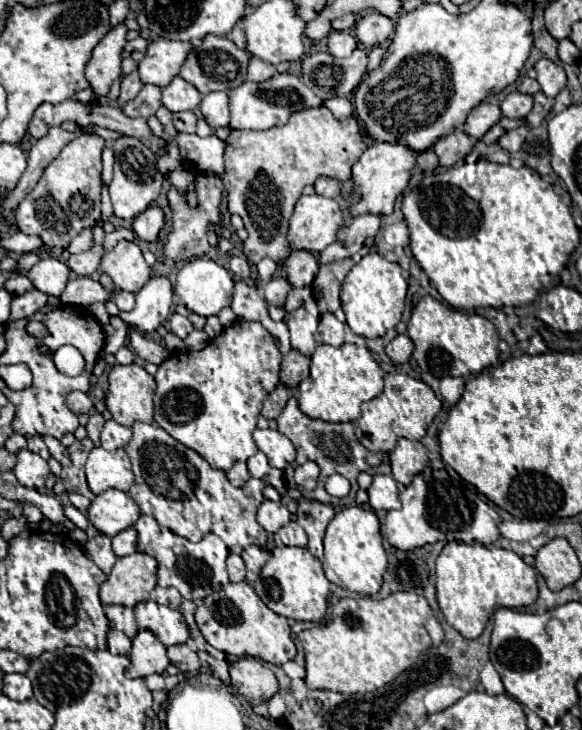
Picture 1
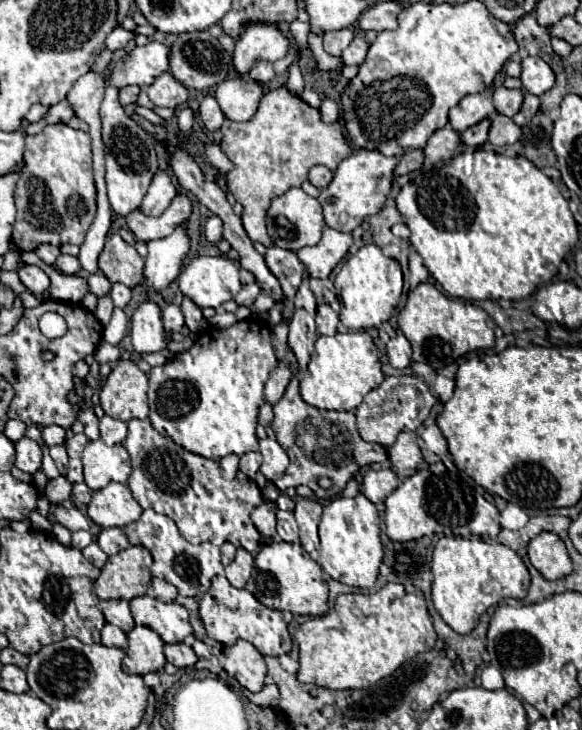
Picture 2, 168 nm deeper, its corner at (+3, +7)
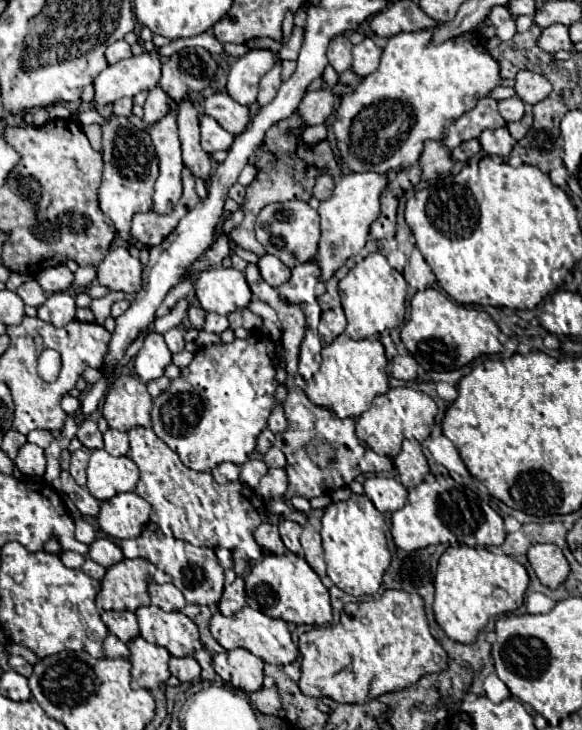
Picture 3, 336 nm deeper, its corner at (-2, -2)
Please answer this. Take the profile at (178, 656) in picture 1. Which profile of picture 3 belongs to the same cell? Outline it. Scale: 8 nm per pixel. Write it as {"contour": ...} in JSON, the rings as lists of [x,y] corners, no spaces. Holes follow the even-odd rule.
{"contour":[[[188,655],[188,657],[172,657],[170,659],[170,673],[178,677],[182,683],[190,683],[200,677],[200,665],[198,661]]]}

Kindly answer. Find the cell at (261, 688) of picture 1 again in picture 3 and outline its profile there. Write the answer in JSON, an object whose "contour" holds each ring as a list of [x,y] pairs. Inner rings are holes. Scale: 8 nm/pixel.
{"contour":[[[234,649],[214,655],[214,670],[225,682],[246,693],[262,689],[264,661],[248,649]]]}

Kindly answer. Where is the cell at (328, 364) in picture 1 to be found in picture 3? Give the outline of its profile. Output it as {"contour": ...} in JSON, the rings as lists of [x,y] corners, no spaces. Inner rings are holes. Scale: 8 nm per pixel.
{"contour":[[[346,333],[338,335],[332,345],[322,349],[320,371],[308,381],[306,397],[320,407],[332,409],[338,417],[360,417],[372,403],[376,395],[382,395],[390,389],[386,373],[386,355],[384,345],[378,339],[360,339],[354,341]]]}

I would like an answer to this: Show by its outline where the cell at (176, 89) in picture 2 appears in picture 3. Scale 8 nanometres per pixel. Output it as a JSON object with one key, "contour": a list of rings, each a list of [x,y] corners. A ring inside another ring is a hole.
{"contour":[[[154,87],[148,93],[148,99],[144,103],[144,117],[142,117],[142,121],[144,123],[156,123],[158,119],[162,119],[162,115],[166,115],[166,103],[168,101],[170,101],[170,97],[160,87]]]}

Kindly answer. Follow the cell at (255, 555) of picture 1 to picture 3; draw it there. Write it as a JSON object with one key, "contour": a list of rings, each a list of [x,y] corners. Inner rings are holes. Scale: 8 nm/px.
{"contour":[[[236,577],[236,581],[232,585],[226,585],[224,587],[222,599],[218,601],[216,607],[218,607],[218,611],[222,615],[234,615],[244,605],[246,605],[246,599],[244,599],[244,579],[242,577]]]}

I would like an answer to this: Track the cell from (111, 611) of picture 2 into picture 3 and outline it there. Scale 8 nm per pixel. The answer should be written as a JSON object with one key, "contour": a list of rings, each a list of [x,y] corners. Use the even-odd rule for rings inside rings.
{"contour":[[[104,611],[102,623],[108,627],[112,635],[116,635],[120,641],[128,643],[130,639],[140,635],[140,627],[136,621],[136,615],[130,611]]]}

